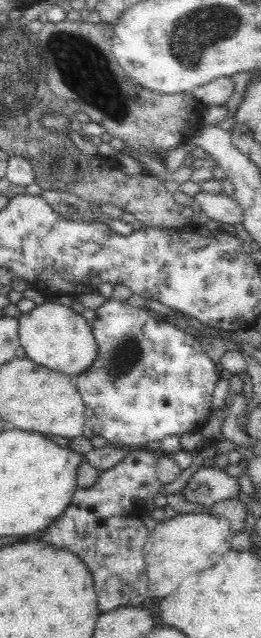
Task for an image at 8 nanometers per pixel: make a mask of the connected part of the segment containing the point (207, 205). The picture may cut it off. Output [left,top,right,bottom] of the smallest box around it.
[193,191,244,225]

